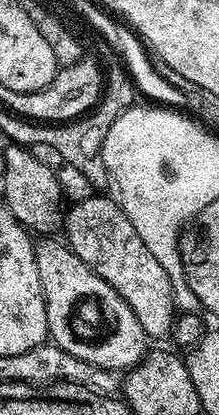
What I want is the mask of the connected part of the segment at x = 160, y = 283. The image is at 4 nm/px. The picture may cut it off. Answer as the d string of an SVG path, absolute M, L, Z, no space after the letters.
M94 195L72 204L64 221L68 246L97 276L102 277L127 303L138 318L148 338L165 338L172 332L175 301L169 275L140 240L118 200Z

